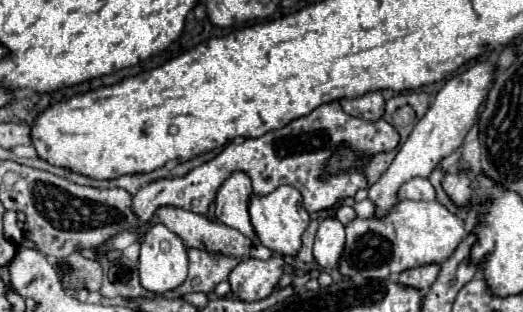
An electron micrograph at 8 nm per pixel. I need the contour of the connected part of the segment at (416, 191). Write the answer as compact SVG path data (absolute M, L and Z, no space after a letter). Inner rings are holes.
M412 178L400 188L400 198L410 198L410 200L434 200L436 190L426 178Z

